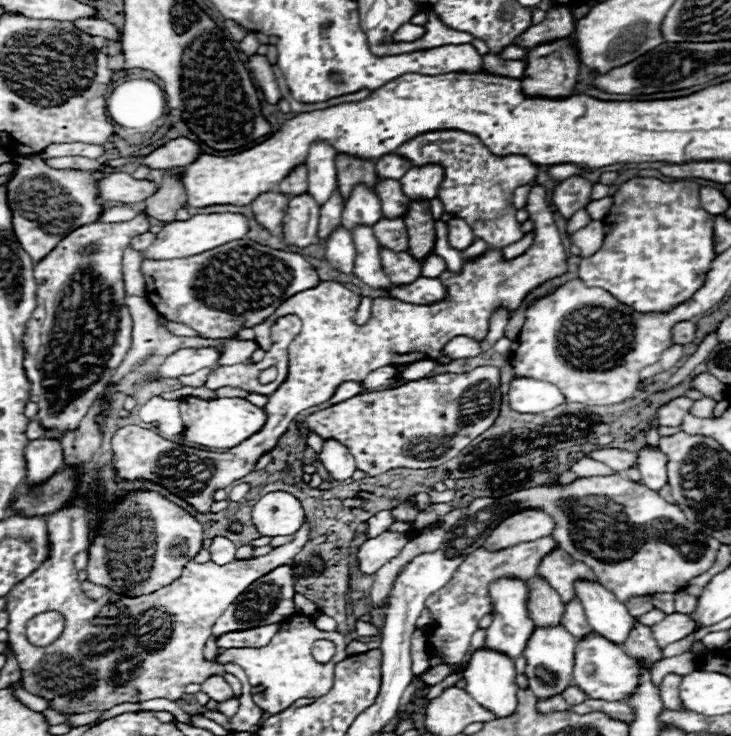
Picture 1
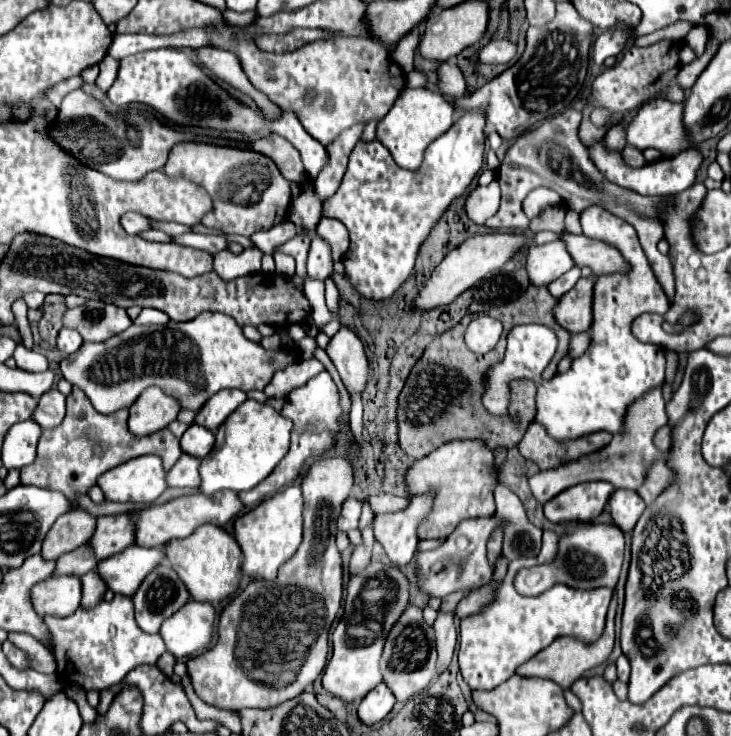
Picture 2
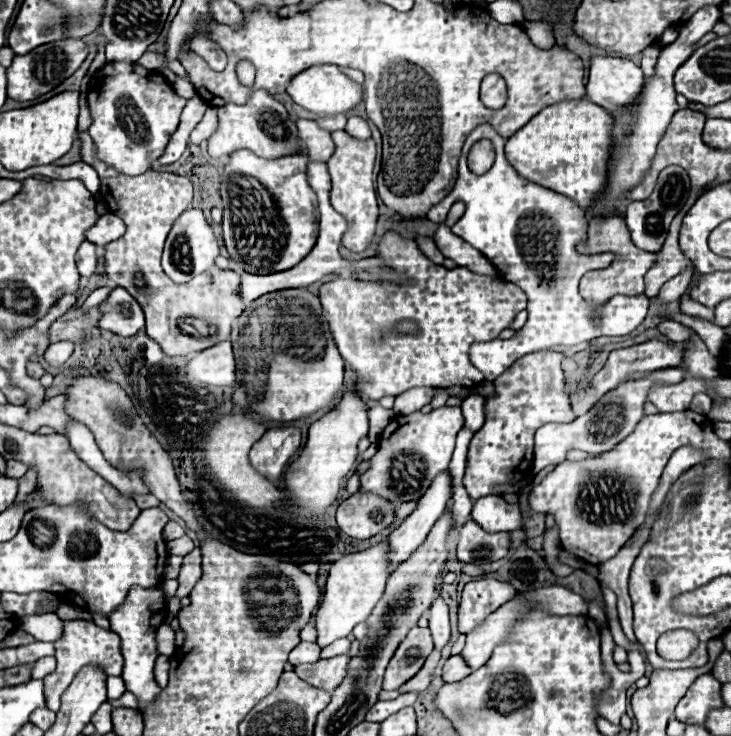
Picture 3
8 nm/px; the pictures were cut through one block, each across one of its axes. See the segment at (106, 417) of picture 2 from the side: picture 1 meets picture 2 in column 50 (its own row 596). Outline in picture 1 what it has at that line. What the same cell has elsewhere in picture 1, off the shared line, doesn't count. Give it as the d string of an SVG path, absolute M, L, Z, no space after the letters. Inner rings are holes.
M546 536L546 538L538 538L538 542L524 542L522 546L500 550L498 554L490 554L488 550L474 550L474 554L470 554L466 562L458 566L454 578L442 590L426 598L426 608L430 610L430 616L434 620L426 636L428 654L438 654L442 658L442 664L446 666L460 664L468 654L470 638L478 630L478 622L482 620L482 616L490 614L492 610L488 604L490 582L506 576L520 578L520 580L536 576L536 568L540 560L544 558L544 554L548 554L554 548L558 548L558 544L550 536Z

